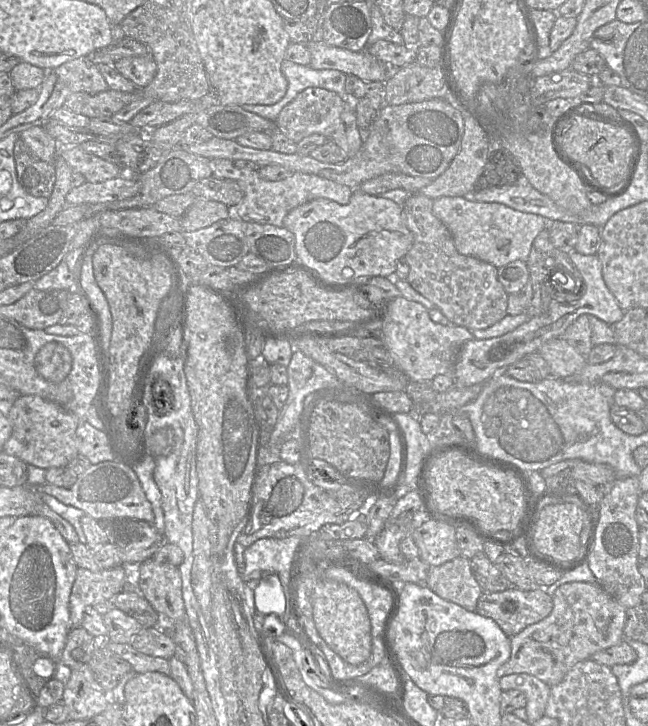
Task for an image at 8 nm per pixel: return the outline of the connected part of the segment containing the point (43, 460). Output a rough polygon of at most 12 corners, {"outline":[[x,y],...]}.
{"outline":[[18,396],[2,452],[45,470],[79,455],[80,420]]}

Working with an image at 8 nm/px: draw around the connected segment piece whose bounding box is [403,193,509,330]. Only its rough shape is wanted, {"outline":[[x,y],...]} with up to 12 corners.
{"outline":[[416,193],[409,284],[448,320],[485,329],[507,314],[495,266],[459,253]]}

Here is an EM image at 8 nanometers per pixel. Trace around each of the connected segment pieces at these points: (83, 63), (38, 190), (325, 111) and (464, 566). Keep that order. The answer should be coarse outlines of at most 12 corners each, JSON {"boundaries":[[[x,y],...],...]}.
{"boundaries":[[[91,57],[53,69],[70,92],[98,94],[108,85]],[[20,138],[13,152],[17,179],[34,197],[49,199],[55,164]],[[306,88],[281,110],[275,127],[295,143],[331,138],[344,101]],[[467,558],[430,568],[440,598],[476,612],[482,589]]]}

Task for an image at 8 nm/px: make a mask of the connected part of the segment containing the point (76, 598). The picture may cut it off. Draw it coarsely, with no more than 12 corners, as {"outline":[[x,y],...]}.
{"outline":[[137,566],[78,568],[70,595],[70,628],[88,606],[112,601]]}

